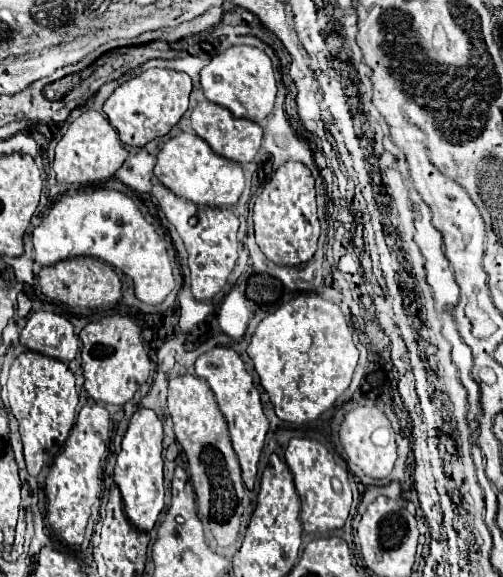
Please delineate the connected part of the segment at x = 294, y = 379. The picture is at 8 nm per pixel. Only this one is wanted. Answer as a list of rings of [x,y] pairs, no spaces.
[[[300,295],[264,317],[252,335],[248,355],[254,361],[254,369],[260,375],[262,387],[270,395],[276,415],[290,423],[308,423],[328,411],[348,389],[358,363],[358,349],[340,307],[318,295]]]

